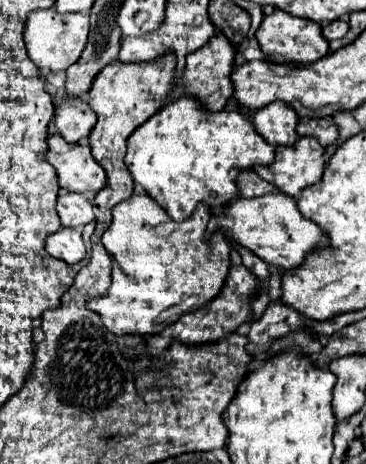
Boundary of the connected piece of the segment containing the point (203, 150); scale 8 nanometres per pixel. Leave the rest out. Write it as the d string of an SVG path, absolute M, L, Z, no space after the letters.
M184 95L164 105L128 137L124 161L134 181L140 183L174 221L182 221L200 201L218 207L236 197L234 181L238 171L272 163L274 147L256 133L252 121L240 111L222 109L212 113L204 109L204 103L196 101L196 97Z

